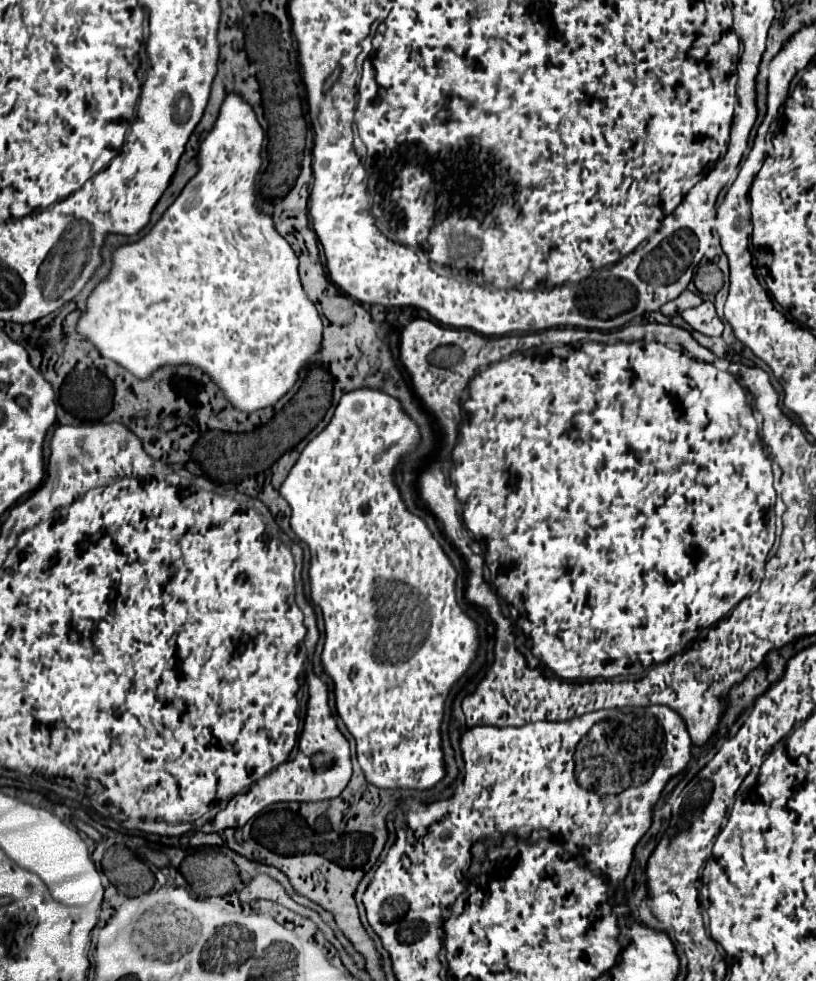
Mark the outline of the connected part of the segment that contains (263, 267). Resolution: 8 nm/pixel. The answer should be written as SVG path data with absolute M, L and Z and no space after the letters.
M229 94L221 106L221 112L219 112L219 118L217 118L213 130L209 132L209 136L201 144L199 172L187 182L187 186L183 188L179 198L169 206L169 210L151 228L151 232L147 236L143 236L139 242L125 244L113 252L113 270L107 276L107 280L103 280L92 291L89 300L87 300L87 312L81 316L81 320L77 324L77 332L81 336L85 336L87 340L91 340L99 348L101 356L115 360L127 372L131 372L143 380L149 378L151 372L155 368L161 368L163 364L189 362L193 366L199 366L203 372L209 372L209 376L219 386L219 390L241 412L255 412L255 410L273 406L283 394L287 394L293 388L293 384L299 376L299 370L309 364L311 356L315 356L317 346L321 344L321 318L319 318L313 302L307 298L307 294L301 286L301 280L297 274L297 256L295 256L293 248L287 244L287 240L275 230L273 220L255 208L255 202L257 202L255 180L257 180L257 172L261 166L263 138L265 138L265 134L257 122L253 108L247 102L243 102L241 96Z

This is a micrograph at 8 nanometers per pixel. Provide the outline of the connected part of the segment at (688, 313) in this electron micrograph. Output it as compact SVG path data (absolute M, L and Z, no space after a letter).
M703 302L697 308L689 308L683 314L683 320L697 332L705 336L721 336L723 334L723 322L719 320L713 302Z

